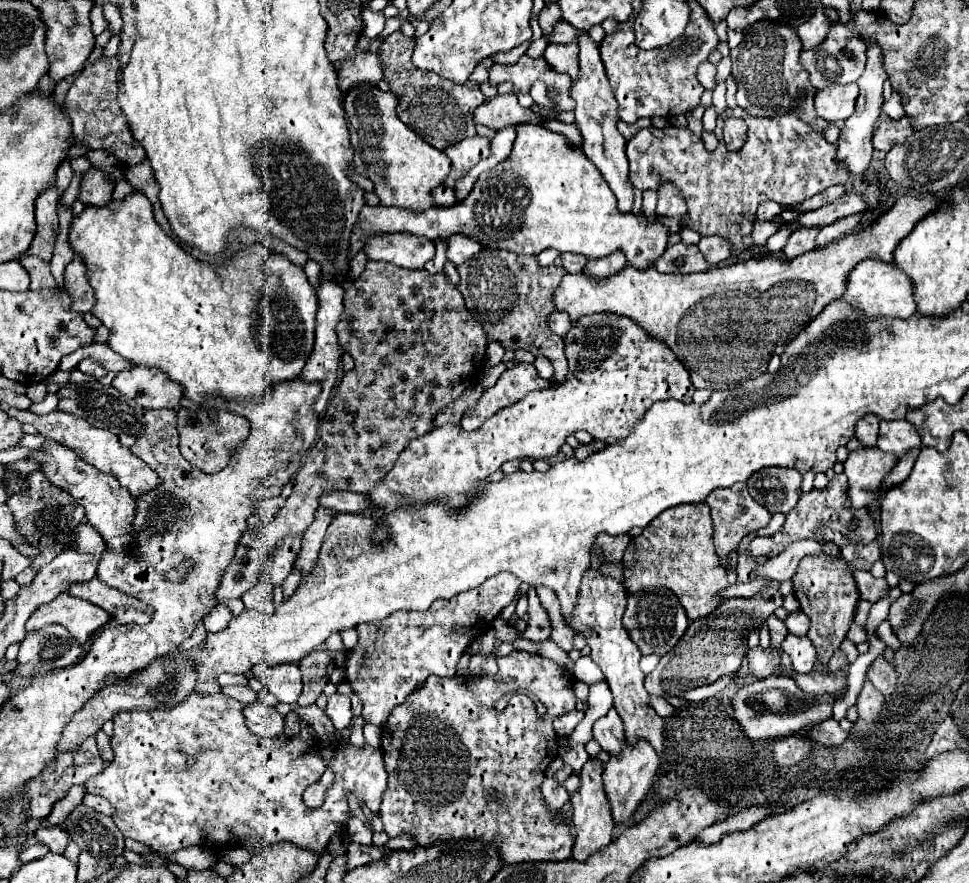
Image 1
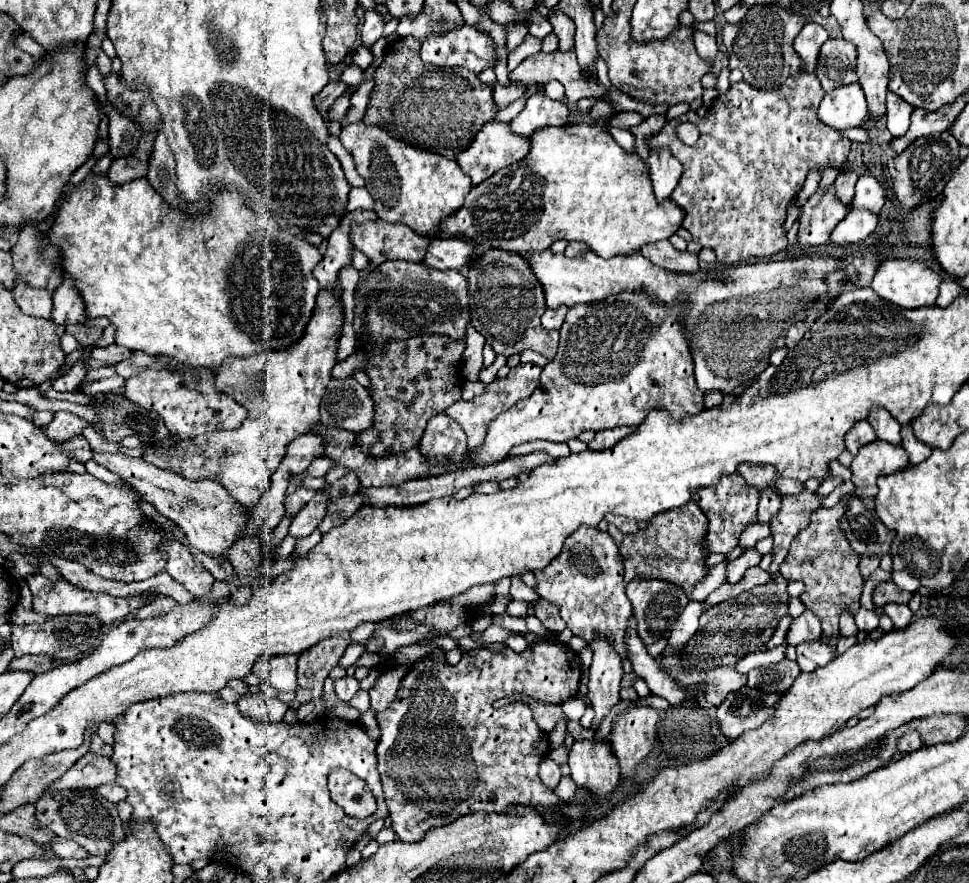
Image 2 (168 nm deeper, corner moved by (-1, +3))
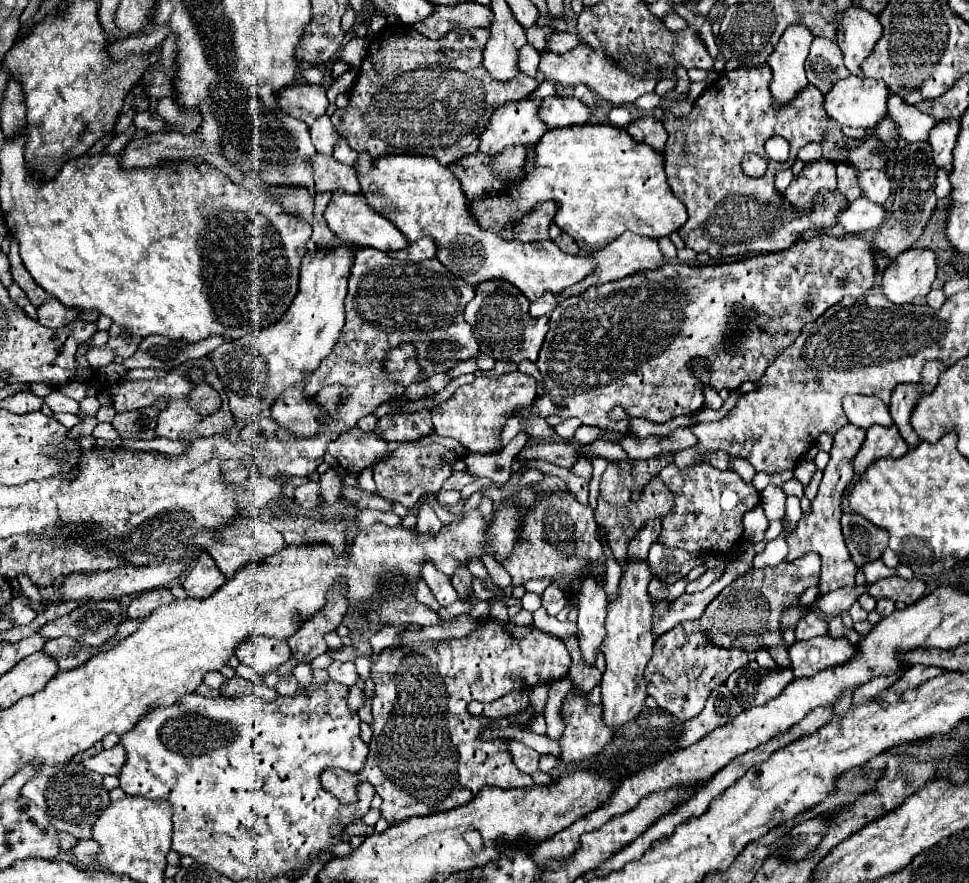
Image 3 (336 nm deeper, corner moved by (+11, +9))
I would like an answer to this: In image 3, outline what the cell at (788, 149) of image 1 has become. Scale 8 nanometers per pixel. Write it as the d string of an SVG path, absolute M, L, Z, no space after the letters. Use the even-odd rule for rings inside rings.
M756 65L750 69L732 69L722 71L722 77L716 79L708 89L694 101L692 113L686 117L676 117L670 111L664 111L664 129L668 133L664 159L666 159L666 177L672 193L686 205L688 209L688 221L684 227L678 229L680 237L684 239L686 247L692 247L696 253L706 251L714 259L722 259L726 255L732 255L732 247L736 247L736 255L758 255L758 253L772 253L782 251L792 245L804 229L810 227L828 227L834 225L838 211L812 211L812 215L800 217L788 201L784 201L784 195L780 195L774 187L774 175L782 169L792 167L796 161L796 153L808 145L808 143L820 143L826 135L826 123L828 117L824 117L824 109L820 109L822 93L820 89L808 85L804 87L788 105L776 105L772 93L770 93L770 81L772 81L772 69L764 65ZM780 135L790 141L790 157L784 163L776 163L766 157L764 143L768 137ZM744 155L760 155L768 161L768 169L764 177L748 177L740 163Z

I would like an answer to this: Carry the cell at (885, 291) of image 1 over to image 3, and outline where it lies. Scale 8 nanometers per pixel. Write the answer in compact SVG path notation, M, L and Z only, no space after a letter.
M906 249L882 271L882 293L892 303L926 297L936 279L936 255L930 249Z

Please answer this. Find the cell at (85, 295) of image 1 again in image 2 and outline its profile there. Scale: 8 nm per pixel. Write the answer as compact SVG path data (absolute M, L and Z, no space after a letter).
M64 279L62 285L56 289L52 297L52 321L58 325L72 325L72 323L86 323L86 311L82 297L78 295L72 279Z

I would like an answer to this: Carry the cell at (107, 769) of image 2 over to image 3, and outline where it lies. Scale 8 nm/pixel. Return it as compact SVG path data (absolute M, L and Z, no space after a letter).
M120 745L112 747L112 749L104 749L102 753L88 759L88 769L100 773L102 777L118 775L122 765L124 765L124 747L120 747Z

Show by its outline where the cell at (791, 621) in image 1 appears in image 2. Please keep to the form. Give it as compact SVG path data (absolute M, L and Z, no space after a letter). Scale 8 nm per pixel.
M804 611L798 619L792 621L786 641L788 641L788 645L796 647L806 641L820 641L820 637L822 637L820 619L812 611Z

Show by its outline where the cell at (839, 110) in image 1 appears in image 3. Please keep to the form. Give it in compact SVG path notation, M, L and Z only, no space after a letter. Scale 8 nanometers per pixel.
M854 75L840 79L826 95L824 95L824 111L830 119L838 121L846 127L864 127L872 129L878 121L886 117L886 101L888 101L888 87L876 79L858 79Z

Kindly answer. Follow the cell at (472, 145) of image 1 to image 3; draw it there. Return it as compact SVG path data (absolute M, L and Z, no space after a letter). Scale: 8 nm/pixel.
M520 99L494 109L480 135L478 151L484 155L496 155L508 147L536 143L544 131L548 131L546 123L538 119L538 105L540 99Z

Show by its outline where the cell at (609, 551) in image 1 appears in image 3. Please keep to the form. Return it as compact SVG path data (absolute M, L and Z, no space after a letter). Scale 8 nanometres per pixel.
M609 462L601 476L598 500L604 500L614 507L624 507L630 501L631 493L622 487L619 469L614 462Z

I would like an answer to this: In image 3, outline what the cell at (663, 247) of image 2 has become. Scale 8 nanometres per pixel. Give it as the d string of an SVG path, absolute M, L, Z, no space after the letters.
M632 231L622 233L616 241L606 245L602 251L592 253L592 257L596 257L596 273L592 273L592 277L586 277L580 285L574 285L572 289L566 289L564 295L560 295L562 299L570 297L570 295L576 295L576 293L582 293L590 285L604 285L604 283L610 283L610 281L618 281L618 279L622 279L626 275L634 275L642 269L658 269L664 263L664 255L658 247L658 241L652 239L652 237L640 237Z

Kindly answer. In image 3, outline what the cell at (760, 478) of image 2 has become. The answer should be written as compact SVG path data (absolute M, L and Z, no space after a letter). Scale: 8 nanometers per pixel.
M716 451L716 453L712 453L712 457L708 457L708 463L726 471L726 469L730 469L730 455L722 453L722 451Z

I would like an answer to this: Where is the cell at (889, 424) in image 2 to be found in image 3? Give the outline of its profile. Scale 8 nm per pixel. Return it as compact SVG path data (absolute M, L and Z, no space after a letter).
M848 395L844 399L844 411L848 415L848 421L858 427L872 427L872 425L882 425L890 427L892 417L888 413L888 407L878 399L878 397L868 397L868 395Z

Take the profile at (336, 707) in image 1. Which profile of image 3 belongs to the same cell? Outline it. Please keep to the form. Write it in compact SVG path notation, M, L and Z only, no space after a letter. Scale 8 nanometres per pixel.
M334 661L326 671L328 671L328 675L330 675L332 681L342 683L342 685L346 685L346 687L354 685L356 679L358 679L358 673L356 673L354 663L340 663L340 661Z

